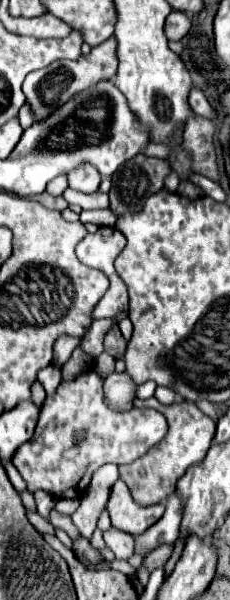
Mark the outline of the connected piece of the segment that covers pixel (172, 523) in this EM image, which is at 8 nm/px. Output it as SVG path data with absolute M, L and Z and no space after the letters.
M173 493L167 499L167 511L165 515L153 525L149 527L145 533L141 533L139 537L135 537L135 553L139 553L141 557L149 555L153 549L157 549L159 545L173 545L179 537L179 523L181 523L181 499L177 497L177 493Z

